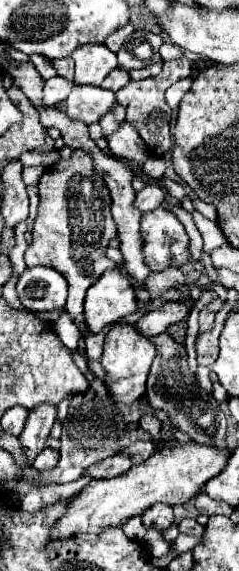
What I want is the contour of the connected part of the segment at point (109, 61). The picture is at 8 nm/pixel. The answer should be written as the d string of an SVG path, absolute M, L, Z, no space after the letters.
M83 44L71 54L75 62L75 84L101 86L103 78L117 68L117 56L105 44Z

